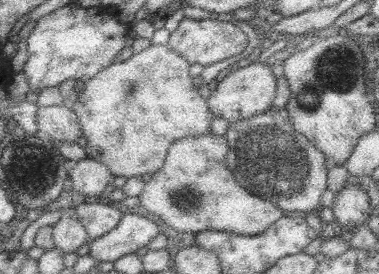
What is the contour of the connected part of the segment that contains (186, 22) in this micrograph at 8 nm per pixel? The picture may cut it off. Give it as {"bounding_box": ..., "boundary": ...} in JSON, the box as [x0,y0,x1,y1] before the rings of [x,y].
{"bounding_box":[166,18,247,67],"boundary":[[[183,18],[178,26],[169,33],[166,45],[170,51],[183,57],[189,64],[198,63],[204,67],[238,55],[247,45],[247,37],[230,22]]]}

